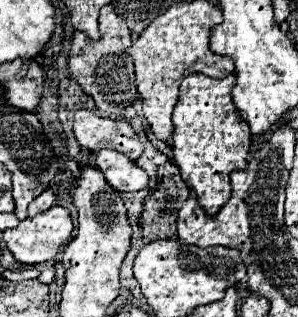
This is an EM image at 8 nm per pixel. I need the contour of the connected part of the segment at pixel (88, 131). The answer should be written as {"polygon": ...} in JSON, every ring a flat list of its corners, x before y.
{"polygon":[[78,110,74,116,74,136,78,144,90,152,112,148,126,154,130,160,138,160,142,154,142,142,128,122,96,116,90,110]]}

